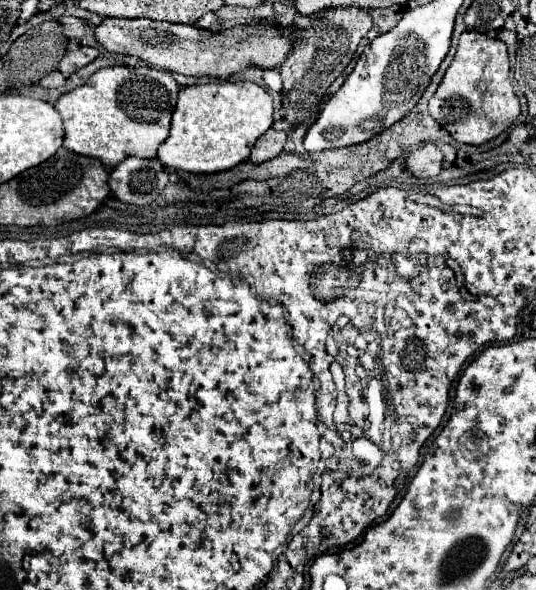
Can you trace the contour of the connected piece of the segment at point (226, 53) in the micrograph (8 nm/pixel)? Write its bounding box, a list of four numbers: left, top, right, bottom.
[95,19,295,75]

